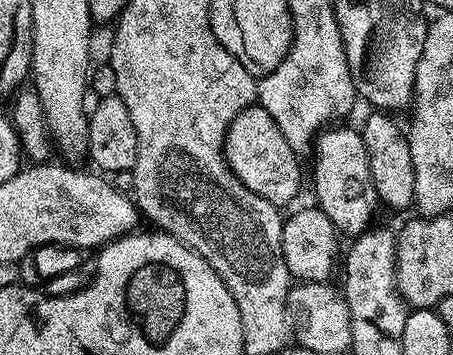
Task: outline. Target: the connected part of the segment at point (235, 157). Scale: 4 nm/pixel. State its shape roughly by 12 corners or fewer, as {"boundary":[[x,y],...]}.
{"boundary":[[260,105],[227,129],[225,161],[256,196],[286,208],[299,151]]}

